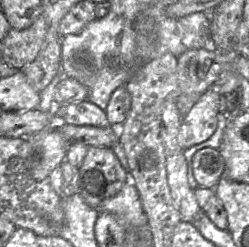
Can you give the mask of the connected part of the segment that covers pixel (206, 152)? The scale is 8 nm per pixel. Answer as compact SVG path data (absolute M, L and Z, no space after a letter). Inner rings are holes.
M203 148L192 158L193 175L199 187L214 189L224 176L225 163L218 149Z

